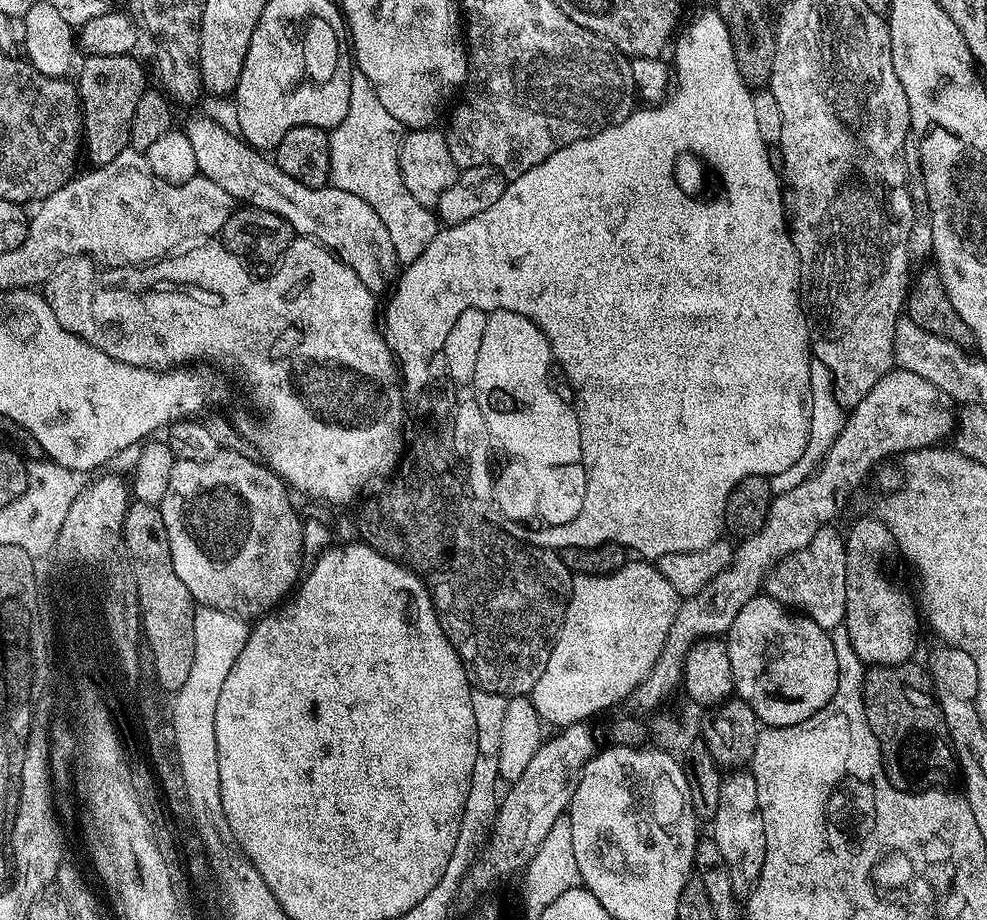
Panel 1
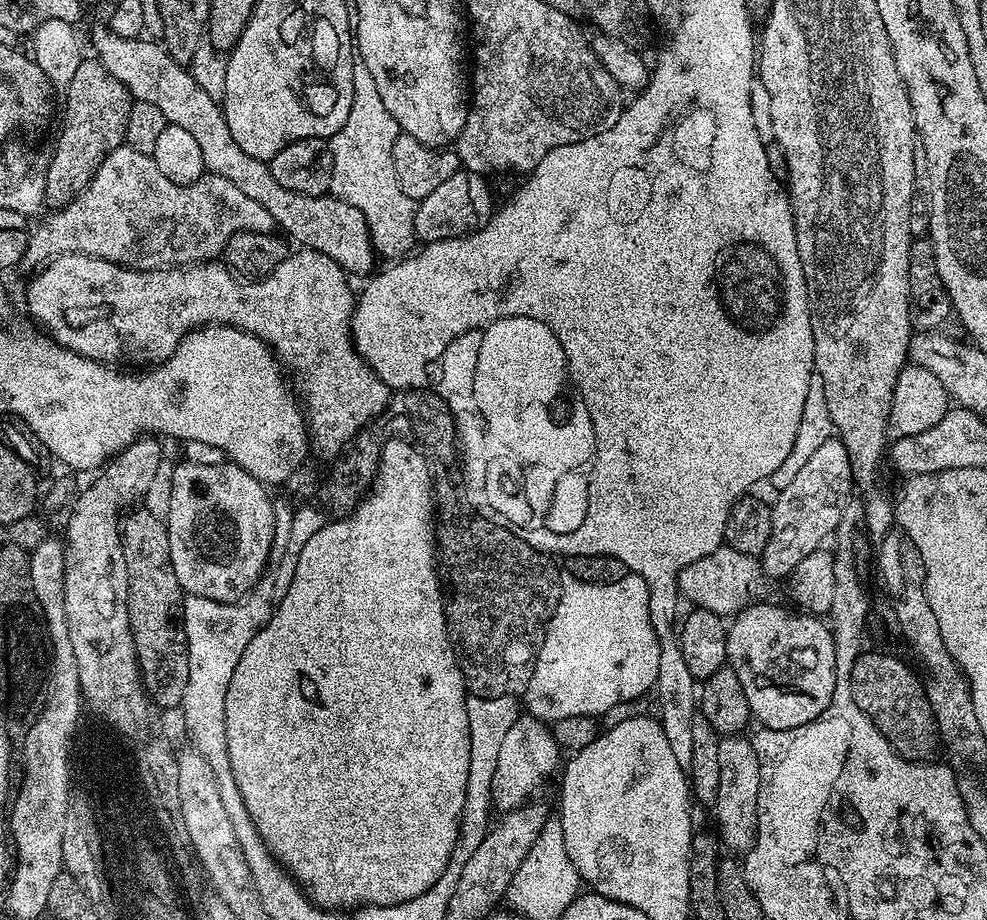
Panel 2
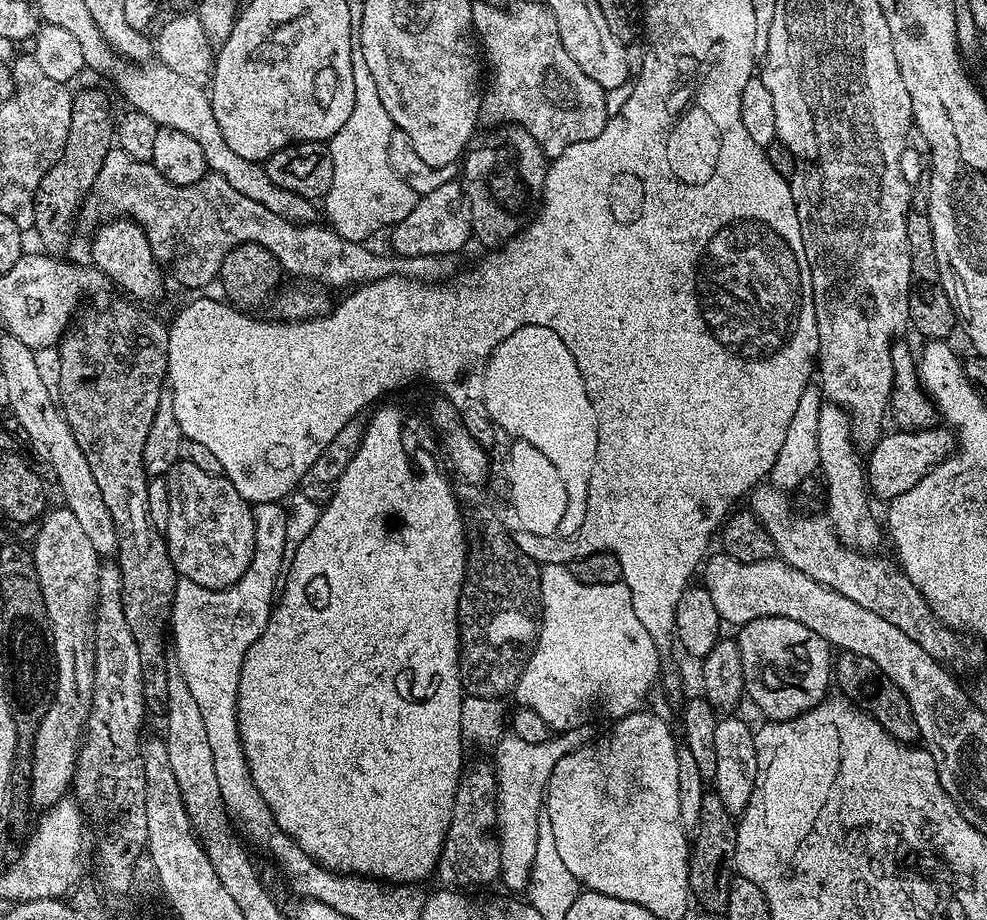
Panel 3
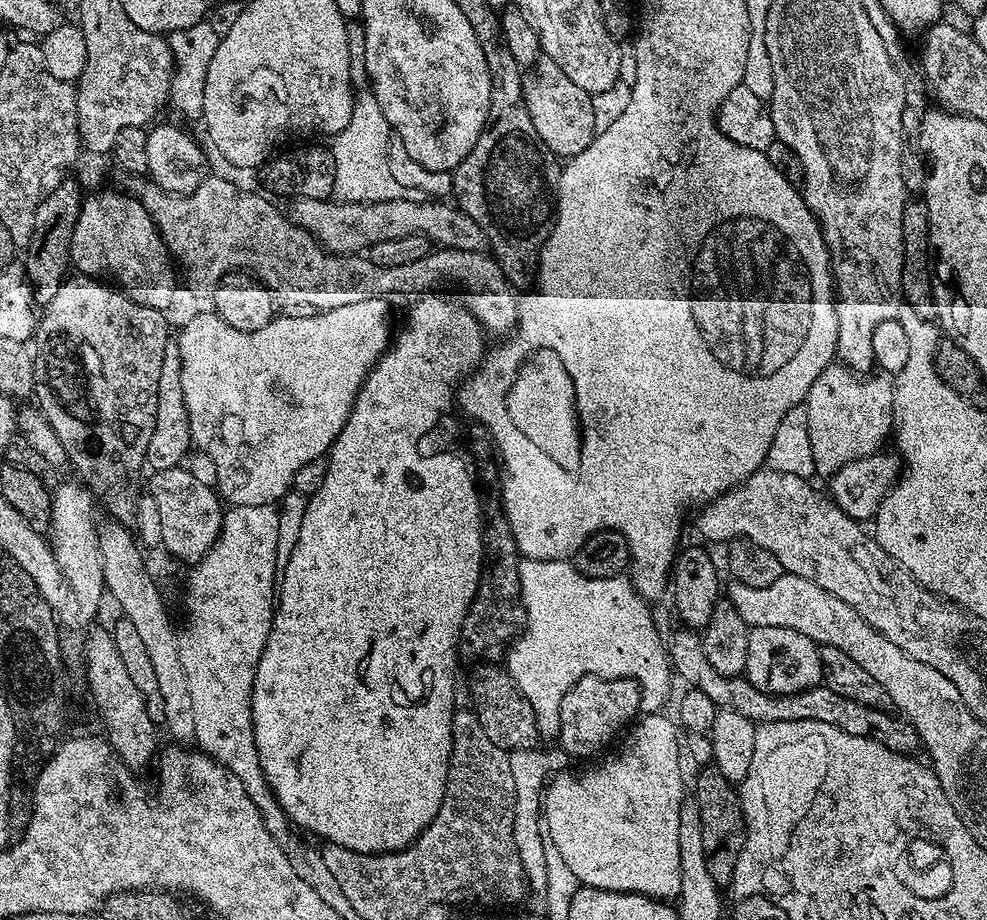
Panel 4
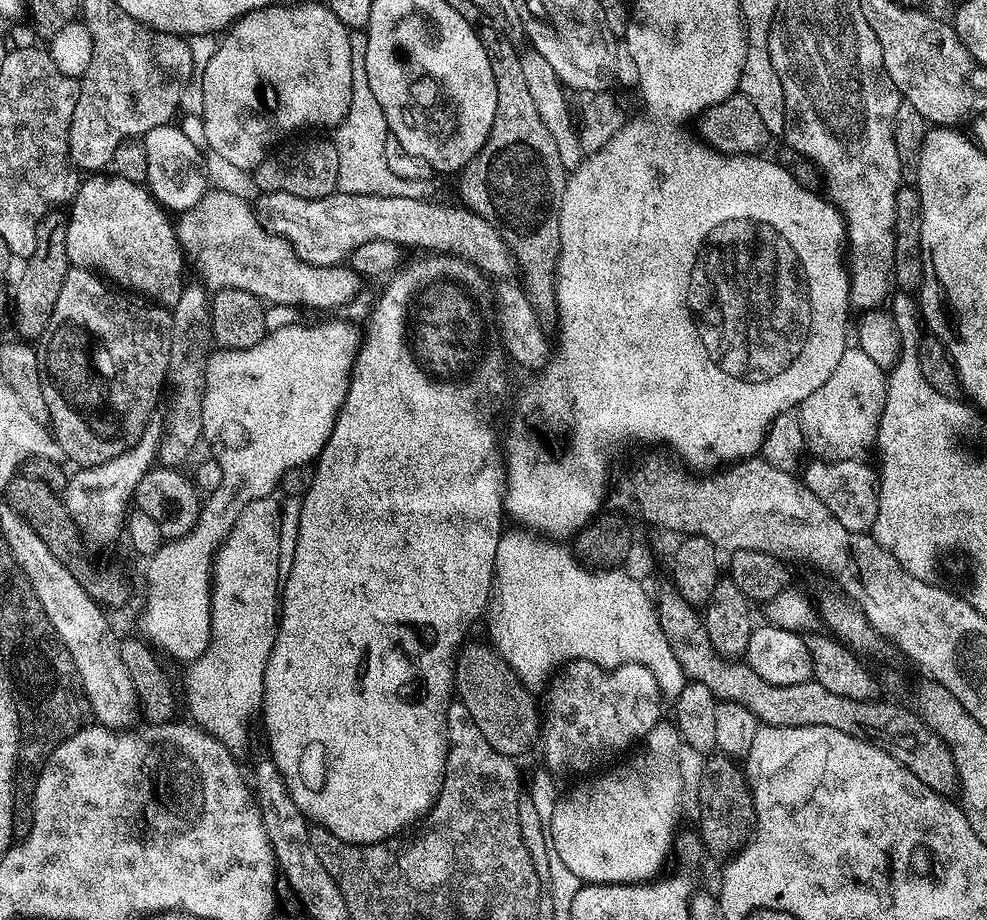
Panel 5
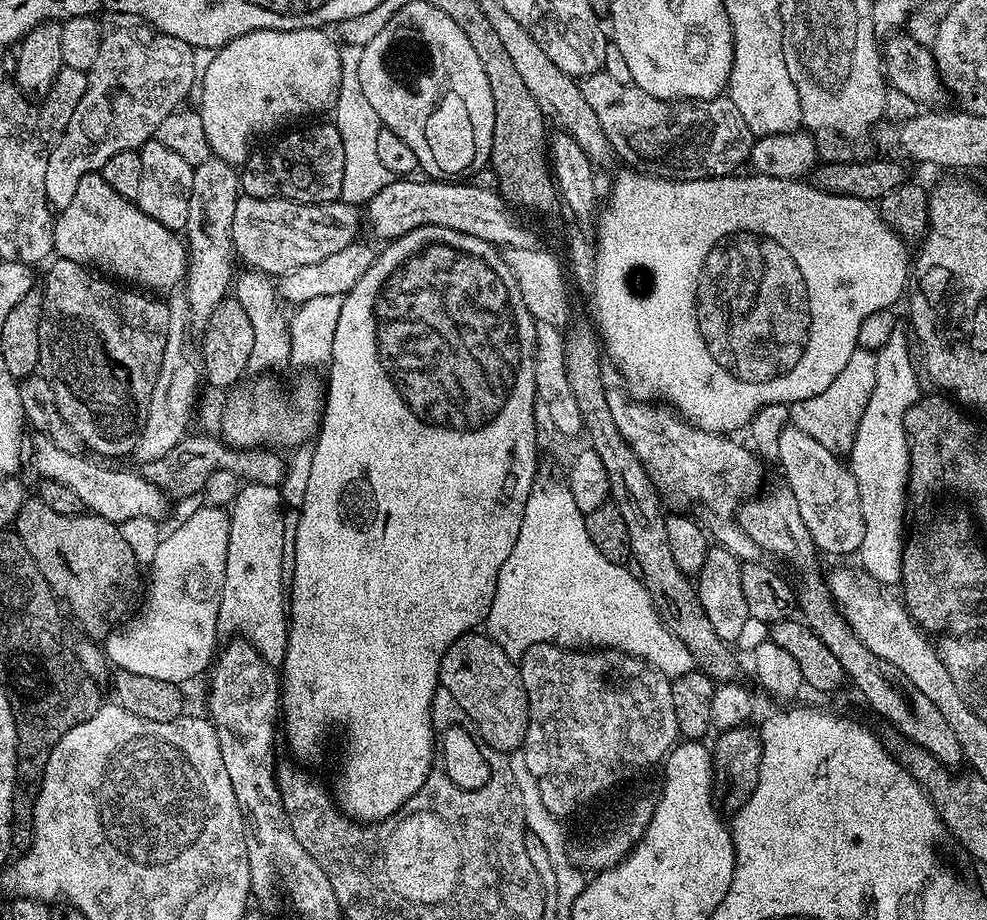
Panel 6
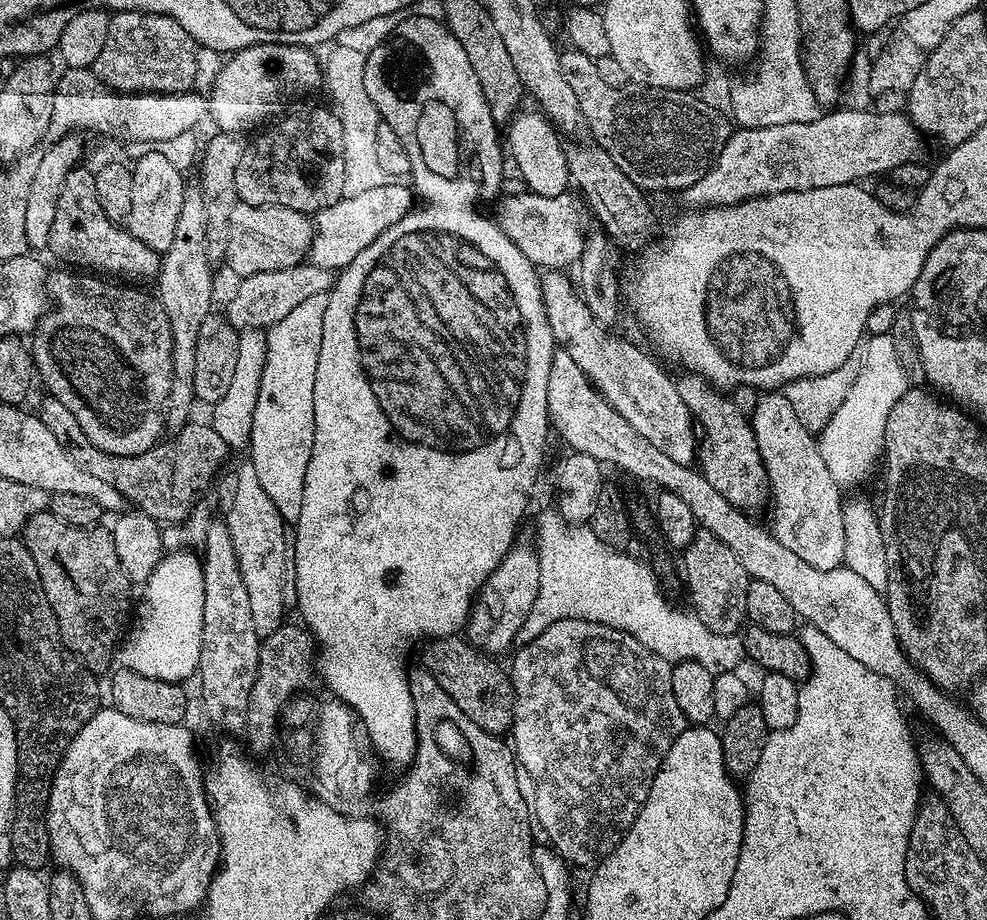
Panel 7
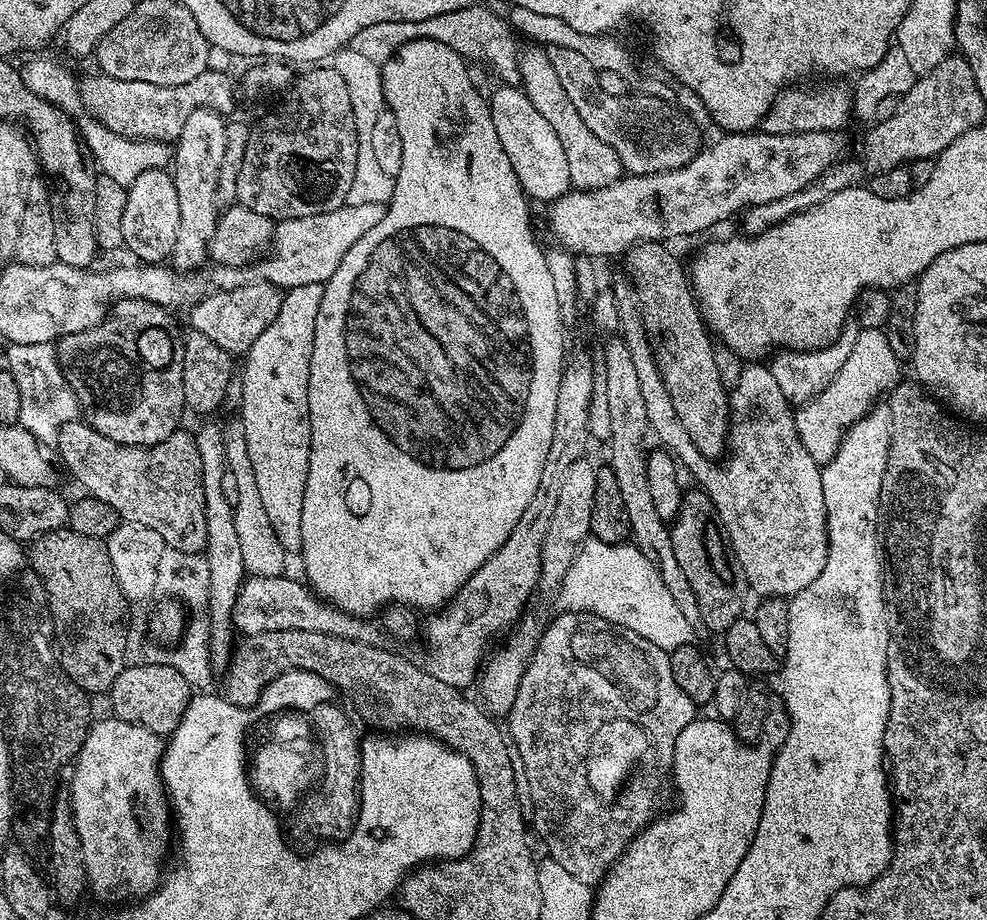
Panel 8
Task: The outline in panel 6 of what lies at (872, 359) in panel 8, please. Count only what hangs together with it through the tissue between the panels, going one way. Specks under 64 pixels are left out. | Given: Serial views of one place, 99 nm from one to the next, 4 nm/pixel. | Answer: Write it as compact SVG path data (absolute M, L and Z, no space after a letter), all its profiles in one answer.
M897 326L889 341L875 353L874 388L857 424L854 447L854 475L864 515L864 537L858 559L871 579L893 586L900 583L900 559L906 543L904 520L906 524L906 509L910 504L908 435L904 429L904 415L922 395L920 380L908 353L909 333L905 332L903 327Z

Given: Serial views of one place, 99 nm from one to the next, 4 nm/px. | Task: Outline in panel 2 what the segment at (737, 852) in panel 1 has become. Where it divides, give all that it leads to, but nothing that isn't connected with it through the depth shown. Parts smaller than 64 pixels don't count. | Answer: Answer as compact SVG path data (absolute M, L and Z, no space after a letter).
M728 734L718 742L718 798L714 805L719 839L732 852L747 853L756 840L760 763L751 739L744 734Z

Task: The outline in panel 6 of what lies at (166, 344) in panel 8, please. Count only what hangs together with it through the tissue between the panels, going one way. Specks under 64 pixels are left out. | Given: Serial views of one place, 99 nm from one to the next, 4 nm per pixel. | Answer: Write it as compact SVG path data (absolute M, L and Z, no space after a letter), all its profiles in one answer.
M56 258L48 266L42 291L43 312L38 326L39 375L50 382L58 414L62 414L66 426L74 430L83 447L85 444L89 448L89 453L97 452L92 454L100 458L135 453L136 438L142 434L142 426L146 426L154 378L158 378L158 366L162 366L162 350L166 350L170 322L167 303L163 299L129 290L111 279L101 278L78 262Z

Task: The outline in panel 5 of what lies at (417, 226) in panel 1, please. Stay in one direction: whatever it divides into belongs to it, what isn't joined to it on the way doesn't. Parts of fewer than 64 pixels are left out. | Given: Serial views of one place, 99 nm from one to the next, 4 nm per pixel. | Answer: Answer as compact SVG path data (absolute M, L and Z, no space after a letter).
M356 44L356 48L350 48L350 54L352 55L350 110L346 110L344 120L334 129L334 143L338 150L337 189L346 194L431 201L436 192L432 180L398 178L398 174L394 174L394 170L390 170L390 165L386 163L386 138L390 135L386 114L382 114L378 98L374 98L374 93L370 91L370 81L366 79L366 62L360 64L360 44Z

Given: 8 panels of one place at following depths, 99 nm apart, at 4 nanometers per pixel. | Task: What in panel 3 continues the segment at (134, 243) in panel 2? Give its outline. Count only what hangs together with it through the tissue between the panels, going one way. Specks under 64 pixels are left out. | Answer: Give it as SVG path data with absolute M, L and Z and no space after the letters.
M113 146L109 153L106 154L105 162L102 168L98 171L97 180L92 186L92 191L88 193L87 199L84 201L78 215L79 223L84 223L89 230L95 229L97 226L113 219L123 218L132 220L146 234L146 242L150 242L150 250L154 254L154 258L181 284L184 288L204 288L211 280L215 281L220 274L220 267L226 258L226 254L230 254L230 250L234 250L234 246L239 244L257 244L258 246L266 246L266 250L270 250L270 254L274 254L274 258L280 264L281 269L285 273L288 272L292 276L301 276L301 281L315 282L320 286L332 288L344 288L343 290L351 289L353 286L369 284L375 280L381 280L387 276L405 276L411 280L423 280L425 282L440 282L445 278L451 277L457 271L455 259L452 256L398 256L395 254L387 254L383 256L380 252L371 252L370 249L358 240L347 240L337 234L331 227L323 226L319 228L319 223L309 222L306 224L298 224L295 220L287 220L286 218L278 218L278 214L273 214L272 211L266 210L266 206L262 206L258 202L254 202L254 198L246 198L246 194L238 194L238 190L234 190L234 186L230 186L230 182L226 182L226 178L215 174L206 174L198 182L194 182L190 186L178 186L174 182L170 182L161 172L157 170L150 162L139 160L138 158L130 158L130 154L126 154L119 146Z

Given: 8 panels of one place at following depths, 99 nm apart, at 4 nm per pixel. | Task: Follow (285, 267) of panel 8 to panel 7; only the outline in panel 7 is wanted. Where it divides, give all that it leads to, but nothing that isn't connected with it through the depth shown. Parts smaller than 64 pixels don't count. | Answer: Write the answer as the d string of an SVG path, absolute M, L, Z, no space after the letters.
M389 182L365 190L363 194L344 195L334 206L326 206L326 210L315 213L311 263L333 270L344 269L350 262L354 262L359 252L370 246L370 242L374 242L374 238L390 230L390 226L394 226L412 211L412 196L414 197L413 189L407 183Z

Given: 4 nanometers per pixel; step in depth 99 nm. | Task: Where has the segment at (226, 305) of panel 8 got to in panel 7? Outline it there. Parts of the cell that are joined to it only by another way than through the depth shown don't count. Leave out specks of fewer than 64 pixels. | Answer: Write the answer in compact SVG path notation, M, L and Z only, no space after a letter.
M301 262L283 268L282 270L270 270L262 274L245 276L239 281L236 293L228 300L228 312L226 319L237 330L258 328L267 330L272 325L282 322L294 306L306 302L306 298L314 298L314 294L329 293L334 283L333 269L323 268L311 262Z

